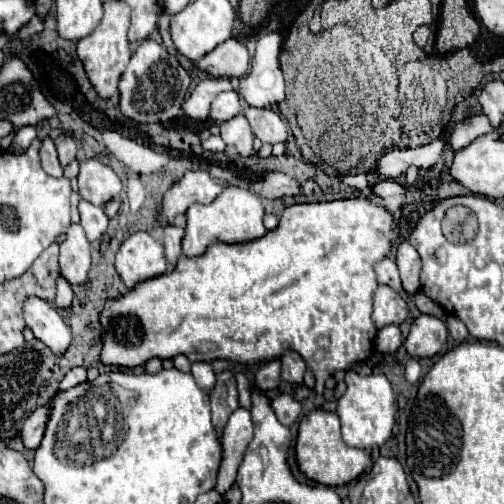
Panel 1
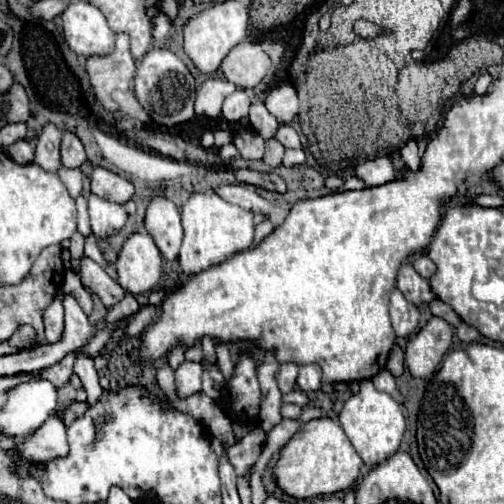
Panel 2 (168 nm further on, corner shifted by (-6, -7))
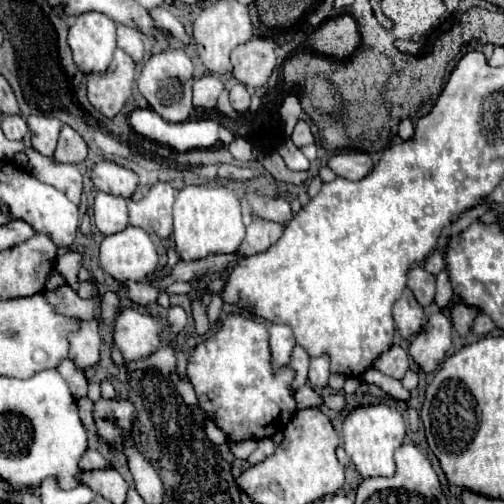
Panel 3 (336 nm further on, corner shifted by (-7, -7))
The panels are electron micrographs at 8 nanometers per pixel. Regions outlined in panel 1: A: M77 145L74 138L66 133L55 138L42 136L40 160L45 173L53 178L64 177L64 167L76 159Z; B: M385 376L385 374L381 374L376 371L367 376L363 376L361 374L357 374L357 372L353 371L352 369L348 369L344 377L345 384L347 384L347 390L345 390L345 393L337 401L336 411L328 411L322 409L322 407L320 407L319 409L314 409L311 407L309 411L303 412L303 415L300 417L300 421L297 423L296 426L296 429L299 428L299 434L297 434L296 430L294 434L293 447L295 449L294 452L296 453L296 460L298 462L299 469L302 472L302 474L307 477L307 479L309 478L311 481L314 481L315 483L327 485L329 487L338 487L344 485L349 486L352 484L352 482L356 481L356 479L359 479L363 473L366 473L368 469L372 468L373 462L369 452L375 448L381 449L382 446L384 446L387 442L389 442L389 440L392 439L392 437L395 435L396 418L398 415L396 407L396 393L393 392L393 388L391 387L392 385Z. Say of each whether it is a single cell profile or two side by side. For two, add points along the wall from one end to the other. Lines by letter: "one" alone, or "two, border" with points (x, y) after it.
A: two, border (54, 141), (53, 145), (58, 161), (63, 167)
B: two, border (336, 411), (340, 422), (342, 439), (348, 445), (363, 447), (368, 452)

